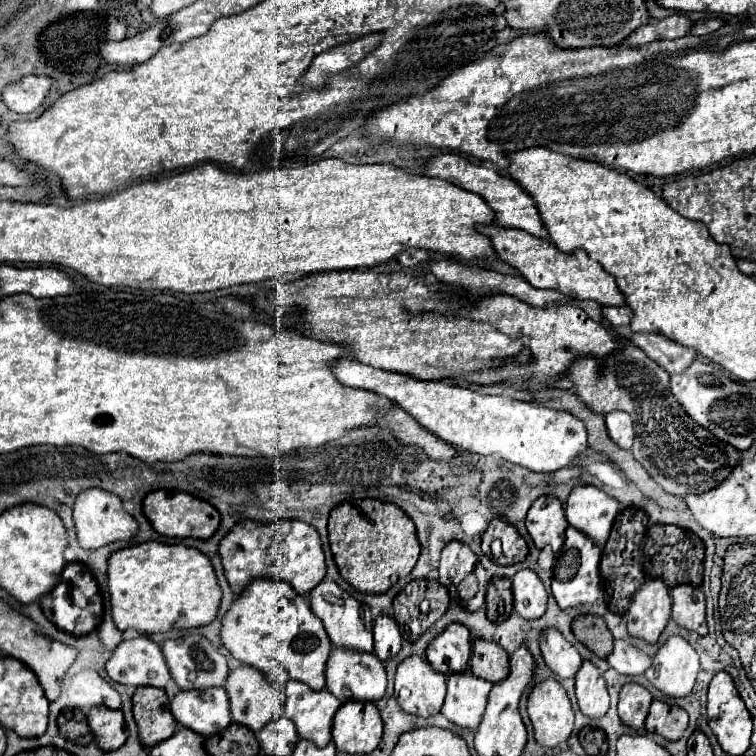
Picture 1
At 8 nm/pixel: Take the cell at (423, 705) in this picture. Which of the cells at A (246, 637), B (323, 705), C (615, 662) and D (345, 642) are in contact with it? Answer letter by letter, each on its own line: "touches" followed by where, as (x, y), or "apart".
A: apart
B: apart
C: apart
D: apart

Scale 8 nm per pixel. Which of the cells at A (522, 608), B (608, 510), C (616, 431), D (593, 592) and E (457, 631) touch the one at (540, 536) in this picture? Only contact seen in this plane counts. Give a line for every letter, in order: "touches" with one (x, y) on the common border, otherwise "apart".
A: apart
B: touches (565, 515)
C: apart
D: touches (564, 539)
E: apart

